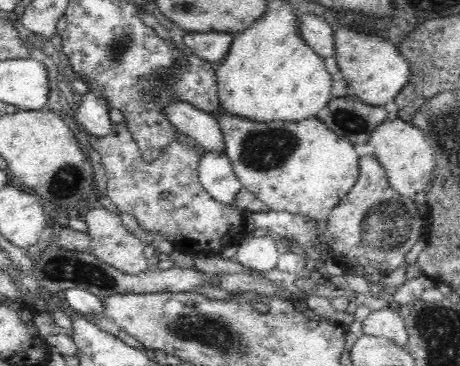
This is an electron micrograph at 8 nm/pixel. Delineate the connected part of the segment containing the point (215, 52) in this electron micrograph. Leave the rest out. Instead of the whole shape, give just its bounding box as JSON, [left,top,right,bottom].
[181,33,232,65]

